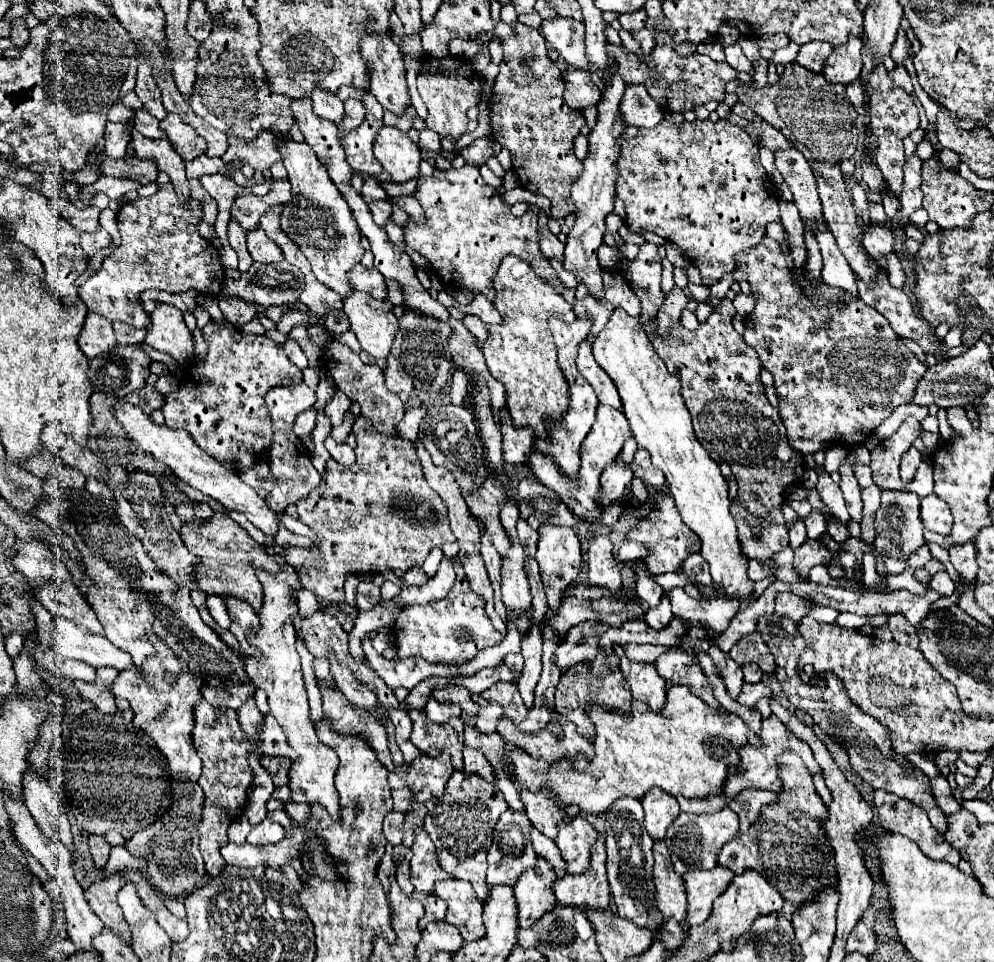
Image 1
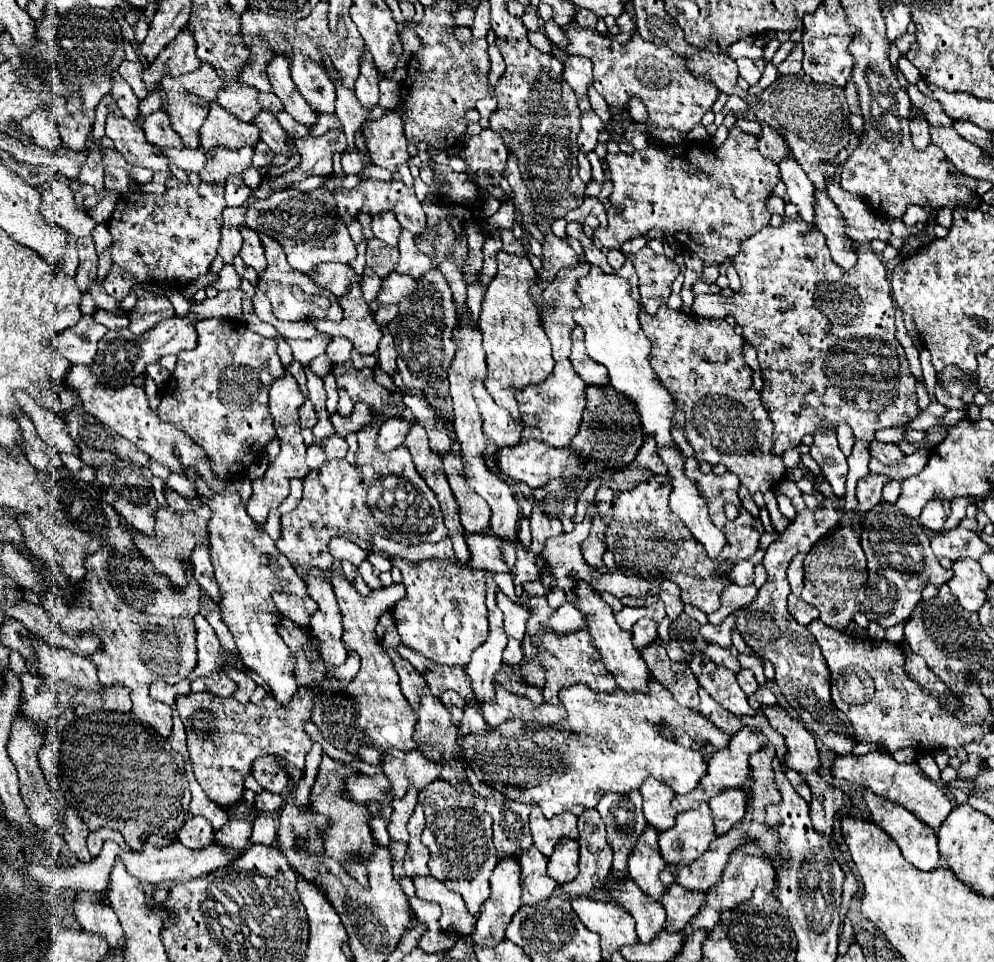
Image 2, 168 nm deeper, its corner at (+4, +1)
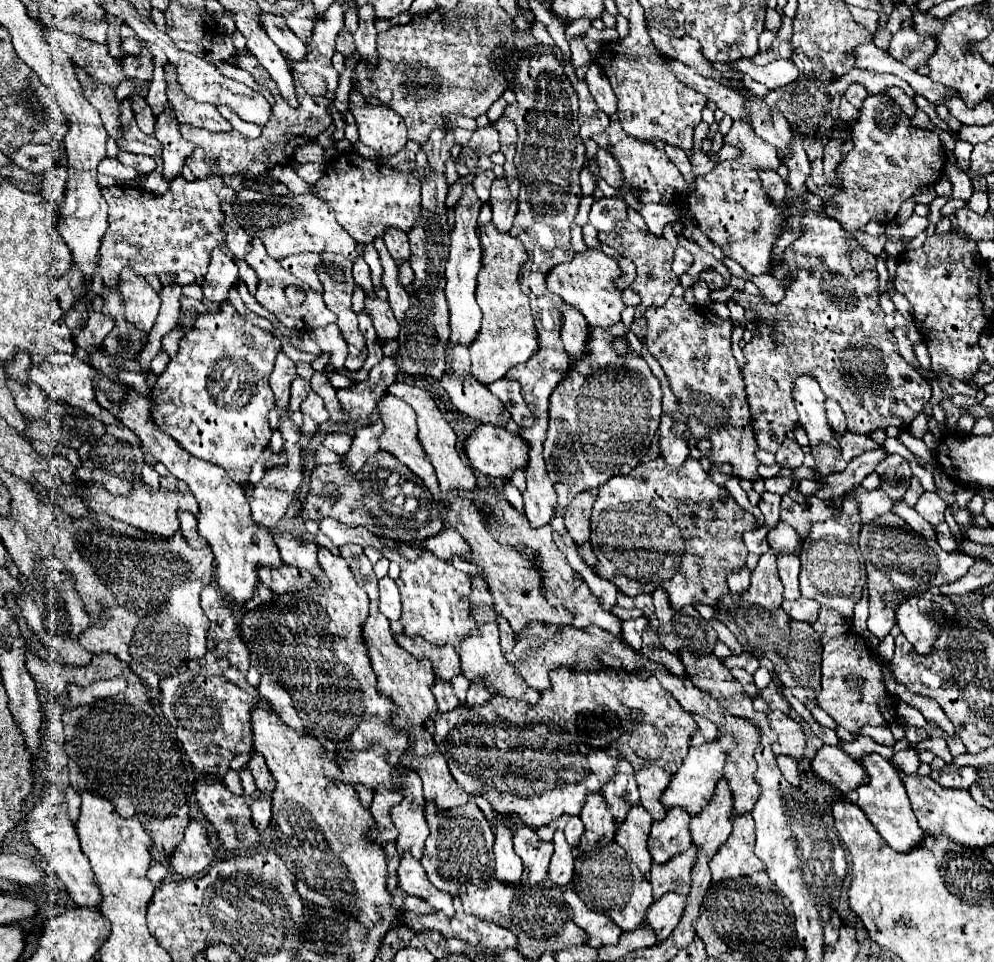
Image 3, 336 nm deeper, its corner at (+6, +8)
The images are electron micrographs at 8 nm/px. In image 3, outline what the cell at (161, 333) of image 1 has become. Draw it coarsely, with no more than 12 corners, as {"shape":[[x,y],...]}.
{"shape":[[121,274],[125,318],[149,332],[161,298],[141,276]]}

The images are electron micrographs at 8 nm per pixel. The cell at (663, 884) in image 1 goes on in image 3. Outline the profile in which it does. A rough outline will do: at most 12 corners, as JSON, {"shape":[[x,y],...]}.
{"shape":[[639,804],[615,834],[643,876],[653,860],[647,848],[651,814]]}

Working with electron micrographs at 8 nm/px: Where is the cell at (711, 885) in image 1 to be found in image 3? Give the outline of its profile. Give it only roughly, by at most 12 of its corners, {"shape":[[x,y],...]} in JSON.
{"shape":[[667,892],[649,906],[647,924],[665,940],[679,924],[685,896]]}

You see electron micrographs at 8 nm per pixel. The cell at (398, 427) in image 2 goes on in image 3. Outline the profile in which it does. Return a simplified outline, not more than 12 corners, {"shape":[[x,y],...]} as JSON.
{"shape":[[381,420],[359,428],[341,462],[361,470],[379,450]]}

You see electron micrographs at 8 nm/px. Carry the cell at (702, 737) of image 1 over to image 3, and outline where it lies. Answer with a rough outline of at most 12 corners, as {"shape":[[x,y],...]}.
{"shape":[[551,670],[433,714],[465,792],[539,828],[699,726],[657,678]]}

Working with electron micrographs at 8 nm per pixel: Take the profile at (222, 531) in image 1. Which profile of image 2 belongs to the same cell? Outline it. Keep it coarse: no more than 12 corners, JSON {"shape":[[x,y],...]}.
{"shape":[[207,505],[195,511],[159,507],[155,537],[131,531],[133,543],[185,587],[179,557],[207,543]]}

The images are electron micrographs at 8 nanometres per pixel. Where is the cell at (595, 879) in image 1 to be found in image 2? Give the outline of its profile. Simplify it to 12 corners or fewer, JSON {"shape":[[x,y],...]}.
{"shape":[[597,809],[579,817],[579,875],[563,885],[579,897],[611,871],[611,847]]}

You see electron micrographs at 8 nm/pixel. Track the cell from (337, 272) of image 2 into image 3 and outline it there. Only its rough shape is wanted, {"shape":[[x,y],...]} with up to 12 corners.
{"shape":[[313,252],[293,254],[281,266],[305,286],[321,292]]}

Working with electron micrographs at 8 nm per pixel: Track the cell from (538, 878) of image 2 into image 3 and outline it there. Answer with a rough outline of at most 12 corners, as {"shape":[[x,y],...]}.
{"shape":[[517,828],[513,842],[525,864],[523,886],[541,884],[553,844],[531,828]]}

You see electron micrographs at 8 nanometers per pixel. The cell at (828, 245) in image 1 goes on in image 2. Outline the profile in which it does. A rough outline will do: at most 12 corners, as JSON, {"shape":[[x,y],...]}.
{"shape":[[795,157],[779,163],[789,201],[813,225],[815,187]]}

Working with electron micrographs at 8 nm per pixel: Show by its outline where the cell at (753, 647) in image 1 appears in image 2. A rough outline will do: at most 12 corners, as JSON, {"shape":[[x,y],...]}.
{"shape":[[739,655],[741,667],[755,673],[759,685],[765,685],[763,665],[757,657]]}

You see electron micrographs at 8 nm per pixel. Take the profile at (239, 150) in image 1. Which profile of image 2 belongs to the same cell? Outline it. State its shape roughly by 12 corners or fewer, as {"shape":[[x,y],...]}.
{"shape":[[215,101],[191,103],[209,109],[199,129],[203,151],[223,145],[255,147],[259,129],[231,117]]}

